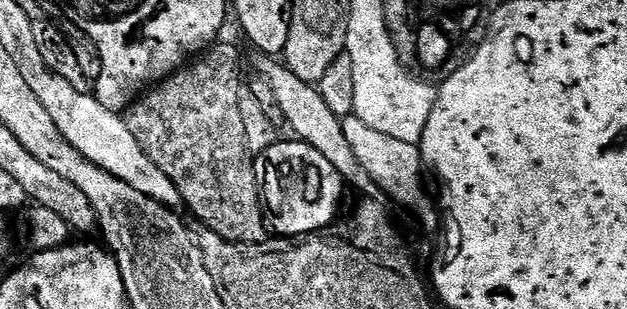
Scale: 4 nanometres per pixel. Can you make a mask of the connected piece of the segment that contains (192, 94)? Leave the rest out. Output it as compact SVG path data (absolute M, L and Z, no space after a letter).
M216 43L194 62L152 87L132 110L129 123L147 153L177 182L182 203L191 207L196 218L204 220L218 239L228 240L231 244L266 244L269 216L261 195L261 176L257 166L255 170L257 156L251 152L246 136L249 116L247 112L243 113L245 56L243 58L233 45L223 43Z

